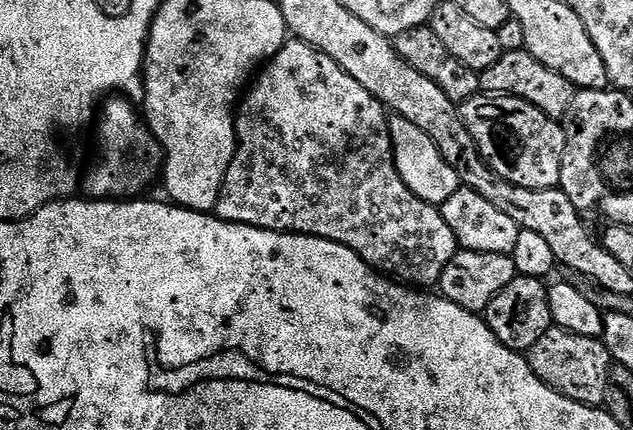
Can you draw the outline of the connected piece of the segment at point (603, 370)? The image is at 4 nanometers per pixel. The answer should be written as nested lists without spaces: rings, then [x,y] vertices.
[[[549,329],[526,353],[530,369],[546,385],[587,407],[599,408],[608,392],[608,375],[614,366],[610,353],[600,339]]]

